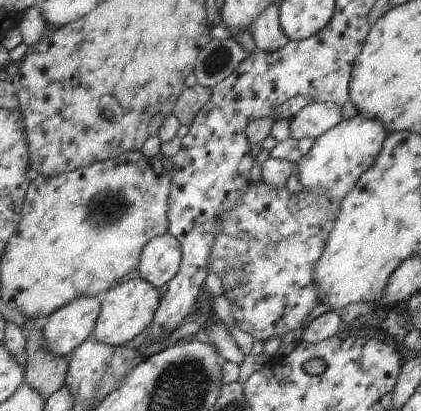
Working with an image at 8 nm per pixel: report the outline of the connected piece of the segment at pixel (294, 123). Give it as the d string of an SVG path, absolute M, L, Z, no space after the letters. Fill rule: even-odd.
M331 102L307 104L290 119L290 137L317 139L342 120L341 107Z

